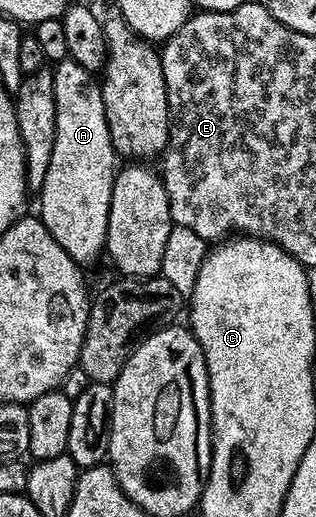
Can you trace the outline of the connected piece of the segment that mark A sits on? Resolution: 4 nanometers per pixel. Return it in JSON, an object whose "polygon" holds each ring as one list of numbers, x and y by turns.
{"polygon":[[71,59,56,65,52,78,56,100,54,155,50,155,50,167,38,191,38,216,46,231,54,235,58,247,62,247,77,265,88,267,91,261,102,257,108,244,110,195,117,175,118,158,106,123,101,82,86,71,86,67]]}

